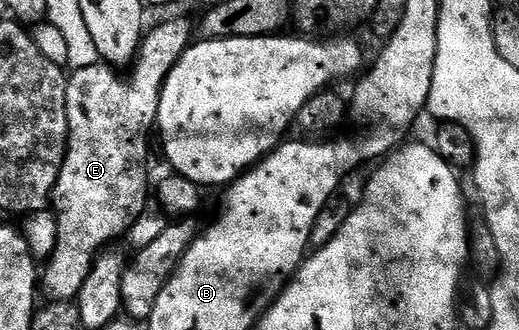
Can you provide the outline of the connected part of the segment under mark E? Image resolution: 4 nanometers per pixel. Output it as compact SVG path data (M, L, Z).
M176 17L173 21L164 21L161 25L156 25L152 30L149 28L143 34L140 42L140 47L136 51L135 58L130 66L128 78L123 81L120 77L115 77L113 70L107 64L97 63L90 67L82 67L81 69L73 69L67 74L66 84L64 87L64 99L66 101L66 123L68 124L68 150L64 152L64 162L60 168L60 174L56 180L56 185L52 188L52 199L50 202L51 212L56 219L57 239L56 249L51 255L50 260L47 262L48 270L43 270L42 273L42 289L52 296L51 300L56 303L68 303L76 299L79 295L79 289L87 276L89 269L92 266L94 259L105 248L104 245L107 241L112 241L115 237L123 238L131 228L136 217L139 216L144 210L144 200L149 200L150 197L150 181L148 185L148 169L144 164L148 161L148 132L153 132L156 123L156 112L158 111L158 103L160 102L160 88L164 85L165 78L168 77L169 70L172 65L184 52L187 51L189 45L194 41L194 25L187 21L184 17Z

